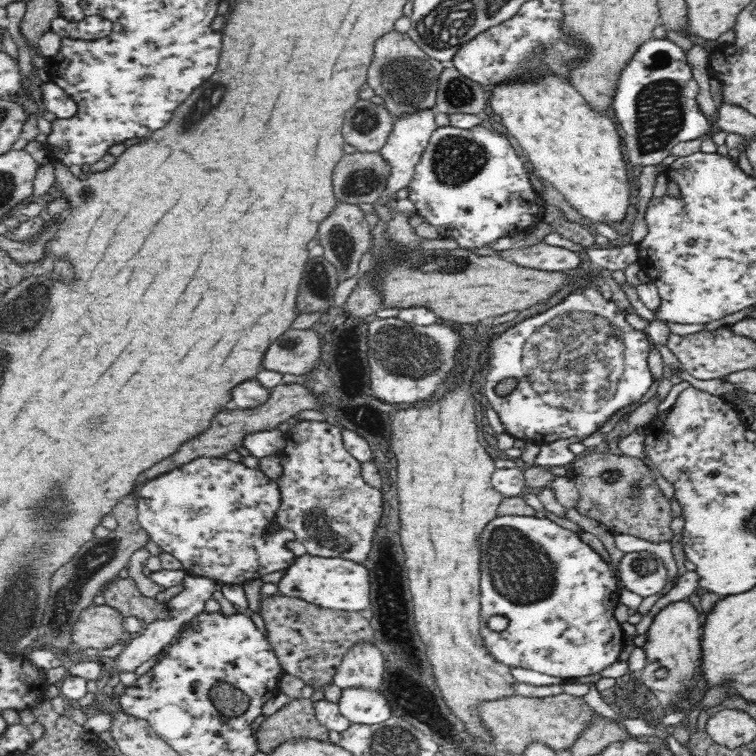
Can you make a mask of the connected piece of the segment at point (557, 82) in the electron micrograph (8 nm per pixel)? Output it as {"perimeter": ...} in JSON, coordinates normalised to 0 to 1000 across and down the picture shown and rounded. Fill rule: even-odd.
{"perimeter":[[[725,97],[710,107],[667,110],[664,114],[647,116],[647,138],[652,149],[661,153],[664,164],[688,190],[693,205],[698,208],[710,230],[728,242],[754,272],[786,296],[820,294],[828,288],[836,259],[836,241],[831,233],[831,212],[825,209],[823,183],[815,156],[810,159],[802,148],[786,146],[786,142],[766,124],[755,110]]]}

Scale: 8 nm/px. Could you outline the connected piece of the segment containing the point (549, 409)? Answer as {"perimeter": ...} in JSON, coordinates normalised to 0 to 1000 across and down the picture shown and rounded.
{"perimeter":[[[783,377],[758,384],[741,402],[735,403],[735,407],[730,407],[730,410],[725,410],[720,415],[712,415],[712,418],[706,417],[706,421],[698,421],[693,426],[683,427],[680,431],[671,434],[651,452],[639,524],[642,534],[657,545],[667,561],[669,573],[681,579],[692,579],[694,583],[697,581],[704,582],[704,585],[712,586],[712,590],[735,585],[741,579],[757,579],[757,577],[771,581],[790,571],[821,540],[845,532],[854,519],[860,516],[860,511],[868,508],[856,479],[861,451],[852,438],[845,438],[832,430],[817,403],[810,397],[799,396],[796,388],[796,382]]]}

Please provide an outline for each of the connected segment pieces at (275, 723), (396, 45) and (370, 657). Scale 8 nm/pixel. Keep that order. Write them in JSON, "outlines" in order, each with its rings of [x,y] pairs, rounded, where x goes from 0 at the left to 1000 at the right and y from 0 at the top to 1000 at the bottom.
{"outlines":[[[[399,922],[386,925],[368,943],[352,948],[337,972],[343,992],[352,999],[388,976],[435,979],[434,964],[418,948],[418,930]]],[[[524,38],[505,45],[495,58],[495,74],[485,98],[485,110],[508,132],[508,142],[521,156],[549,144],[571,144],[578,132],[581,101],[587,86],[569,77],[537,42]]],[[[476,852],[456,865],[440,905],[451,911],[500,914],[508,892],[508,869],[493,852]]]]}

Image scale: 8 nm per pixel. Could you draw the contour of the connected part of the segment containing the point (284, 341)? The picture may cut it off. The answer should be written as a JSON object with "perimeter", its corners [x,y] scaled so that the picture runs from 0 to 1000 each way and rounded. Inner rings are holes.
{"perimeter":[[[384,434],[368,447],[368,452],[360,452],[349,472],[349,488],[386,496],[402,496],[410,492],[415,484],[421,484],[425,472],[425,446],[419,437],[413,434]]]}

